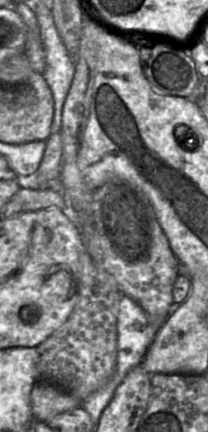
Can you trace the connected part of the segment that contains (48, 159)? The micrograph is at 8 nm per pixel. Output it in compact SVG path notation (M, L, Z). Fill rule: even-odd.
M60 132L51 134L45 142L46 147L38 169L32 175L20 177L20 186L38 189L50 180L60 176L62 164L62 138Z

